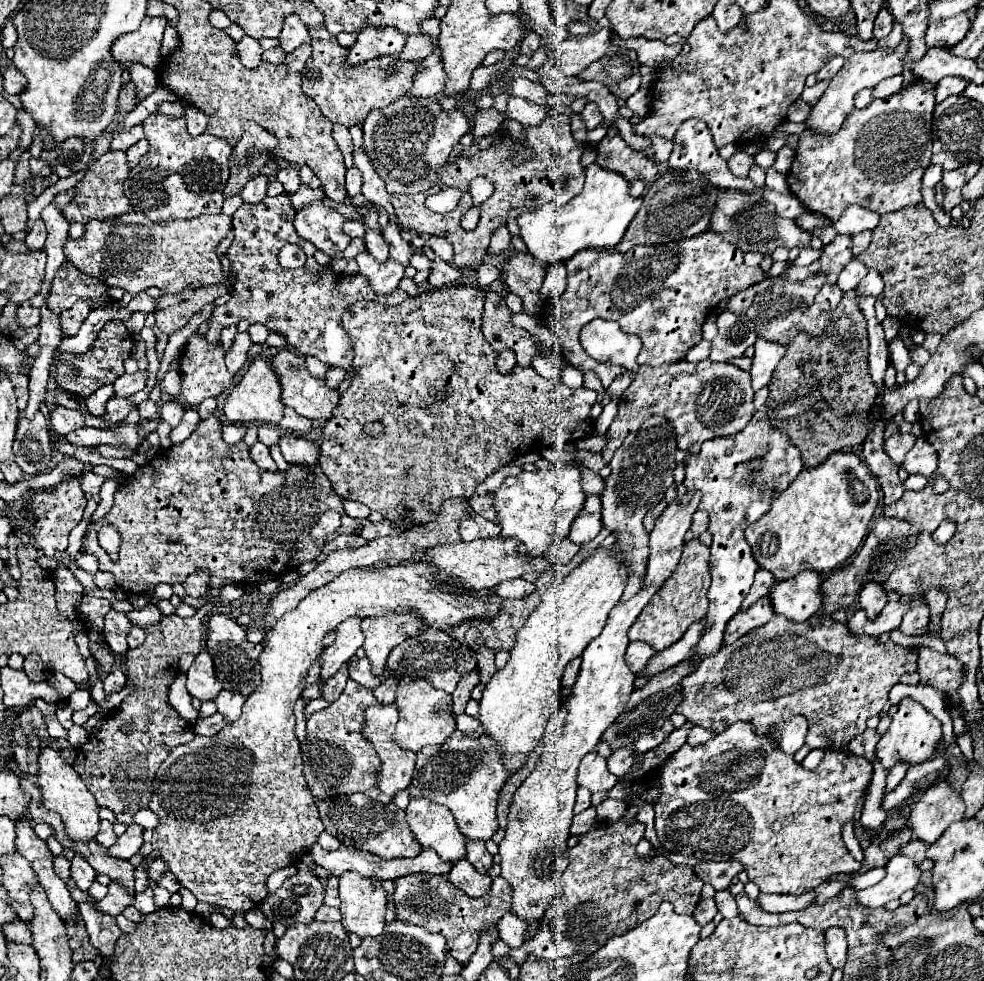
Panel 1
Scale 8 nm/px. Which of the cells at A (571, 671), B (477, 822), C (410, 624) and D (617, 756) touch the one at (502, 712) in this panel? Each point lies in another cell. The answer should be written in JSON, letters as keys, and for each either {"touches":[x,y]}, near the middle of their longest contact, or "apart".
{"A":{"touches":[565,669]},"B":{"touches":[499,752]},"C":"apart","D":"apart"}

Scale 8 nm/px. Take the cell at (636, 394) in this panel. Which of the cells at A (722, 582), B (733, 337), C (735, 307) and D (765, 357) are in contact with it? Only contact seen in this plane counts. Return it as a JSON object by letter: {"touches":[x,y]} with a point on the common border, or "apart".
{"A":{"touches":[723,436]},"B":{"touches":[718,361]},"C":"apart","D":{"touches":[750,382]}}

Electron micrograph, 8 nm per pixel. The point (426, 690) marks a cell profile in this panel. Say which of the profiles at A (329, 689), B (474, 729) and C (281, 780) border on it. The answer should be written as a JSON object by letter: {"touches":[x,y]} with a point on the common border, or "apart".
{"A":"apart","B":{"touches":[455,722]},"C":"apart"}

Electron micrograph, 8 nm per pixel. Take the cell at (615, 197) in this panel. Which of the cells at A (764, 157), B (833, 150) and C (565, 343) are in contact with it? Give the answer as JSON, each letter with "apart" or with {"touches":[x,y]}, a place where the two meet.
{"A":"apart","B":"apart","C":{"touches":[571,257]}}

